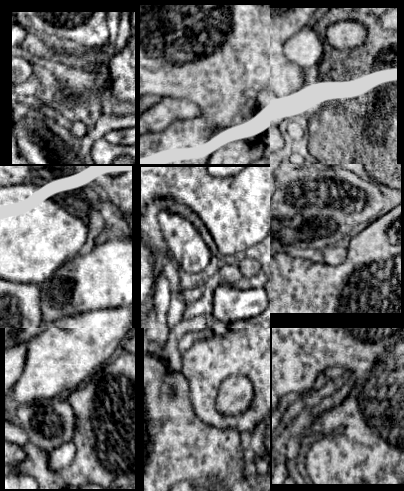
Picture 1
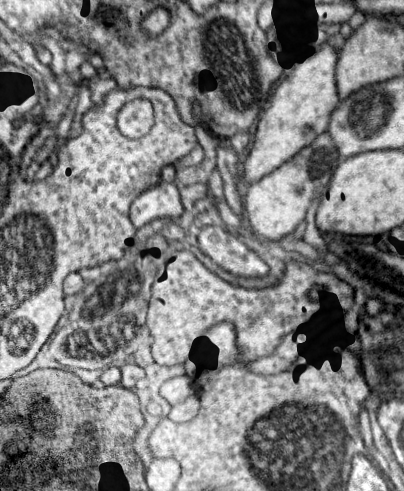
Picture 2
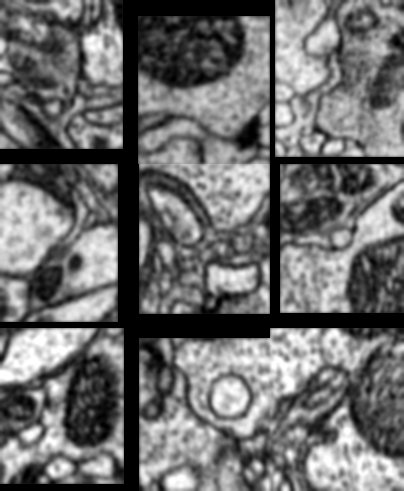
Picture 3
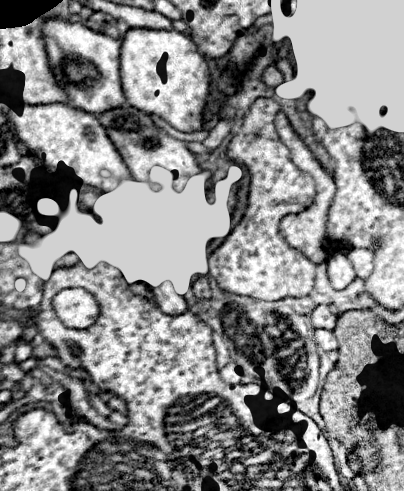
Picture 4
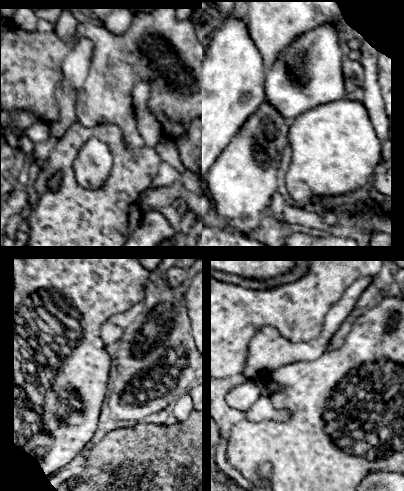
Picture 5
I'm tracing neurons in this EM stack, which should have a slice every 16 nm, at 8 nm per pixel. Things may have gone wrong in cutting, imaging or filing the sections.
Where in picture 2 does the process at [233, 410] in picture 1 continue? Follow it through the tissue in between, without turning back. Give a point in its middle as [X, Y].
[135, 118]

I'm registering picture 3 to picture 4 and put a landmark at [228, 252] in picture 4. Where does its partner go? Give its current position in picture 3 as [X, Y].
[216, 207]

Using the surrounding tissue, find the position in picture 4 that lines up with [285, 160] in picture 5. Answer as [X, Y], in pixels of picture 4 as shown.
[162, 123]

